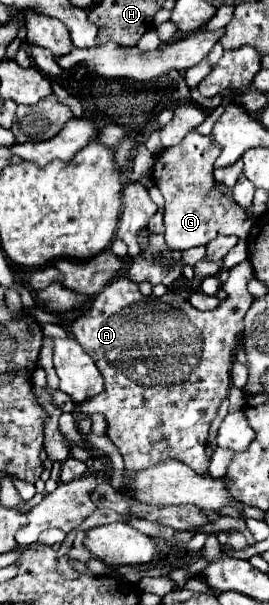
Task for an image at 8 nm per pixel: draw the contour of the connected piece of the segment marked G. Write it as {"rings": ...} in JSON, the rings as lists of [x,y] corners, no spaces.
{"rings":[[[192,129],[182,139],[182,143],[164,149],[160,155],[154,155],[152,179],[166,199],[164,239],[166,239],[166,245],[174,251],[206,245],[218,233],[236,235],[240,239],[246,239],[250,233],[252,221],[246,217],[244,209],[236,205],[230,195],[222,195],[220,191],[212,189],[216,185],[212,171],[214,171],[214,161],[218,155],[220,155],[220,149],[214,147],[212,139],[208,135],[200,135],[196,129]]]}

